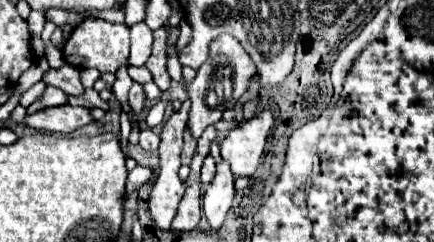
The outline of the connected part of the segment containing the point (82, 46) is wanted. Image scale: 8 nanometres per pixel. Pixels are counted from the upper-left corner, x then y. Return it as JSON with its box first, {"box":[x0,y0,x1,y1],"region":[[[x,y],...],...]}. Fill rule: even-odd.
{"box":[62,18,130,74],"region":[[[88,18],[72,30],[72,36],[66,40],[62,54],[64,54],[64,60],[78,70],[96,68],[102,74],[116,72],[128,60],[128,54],[130,54],[130,28],[124,24],[110,24],[104,20]]]}

